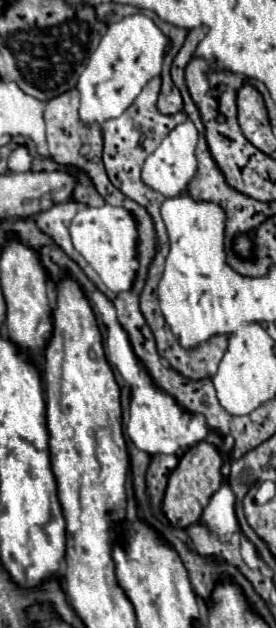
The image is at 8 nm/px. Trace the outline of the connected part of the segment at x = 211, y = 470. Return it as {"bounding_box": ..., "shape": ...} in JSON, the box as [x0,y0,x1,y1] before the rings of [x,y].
{"bounding_box":[163,441,223,529],"shape":[[[201,441],[199,445],[193,445],[179,461],[179,465],[175,467],[175,471],[171,473],[169,477],[169,485],[167,485],[167,491],[165,491],[165,499],[163,499],[163,511],[167,515],[167,519],[185,529],[187,525],[191,523],[197,523],[203,509],[207,507],[211,495],[221,487],[223,483],[223,475],[221,475],[221,465],[223,465],[223,459],[221,459],[221,453],[215,445],[207,443],[207,441]]]}

